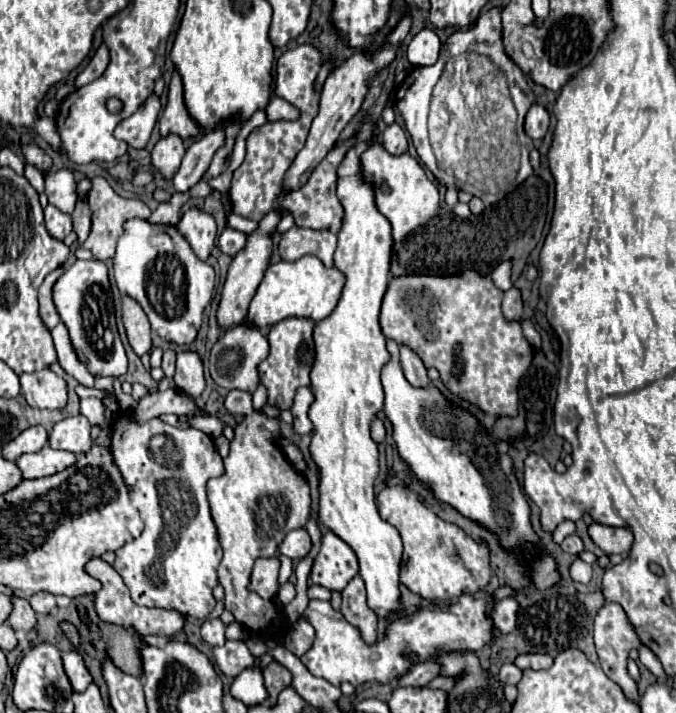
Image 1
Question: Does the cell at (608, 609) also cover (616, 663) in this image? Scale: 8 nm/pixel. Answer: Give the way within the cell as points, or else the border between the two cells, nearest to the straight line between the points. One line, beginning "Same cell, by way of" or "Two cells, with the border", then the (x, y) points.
Same cell, by way of (620, 660)

